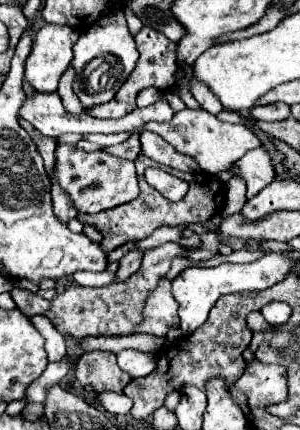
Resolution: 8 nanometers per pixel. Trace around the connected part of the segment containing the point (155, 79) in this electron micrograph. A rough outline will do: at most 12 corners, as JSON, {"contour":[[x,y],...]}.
{"contour":[[143,26],[139,60],[115,98],[93,108],[95,118],[135,110],[137,94],[175,88],[177,50]]}

